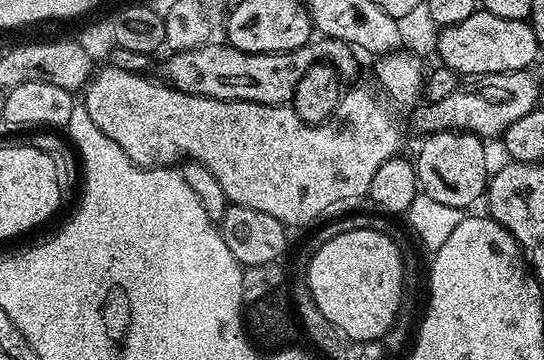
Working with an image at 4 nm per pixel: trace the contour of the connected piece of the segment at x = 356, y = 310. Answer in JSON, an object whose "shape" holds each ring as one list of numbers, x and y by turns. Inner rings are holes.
{"shape":[[378,230,340,232,340,236,332,236,332,240,328,240,323,246,317,247,313,251,315,254,311,256,310,263,306,266,306,282,304,282,304,286,305,289,309,290,316,308,320,308,323,318,326,318,332,324,336,324,336,328,340,328,350,338,377,342,385,339,386,333,391,330,395,322,399,321,398,309,402,306,402,254,398,251,398,246,392,239,393,237,390,234,381,234]]}

